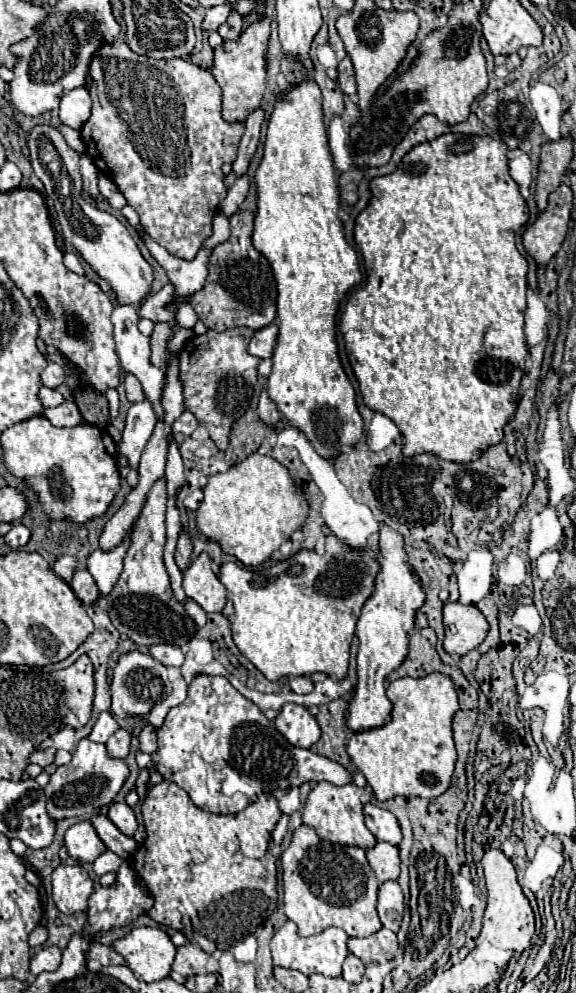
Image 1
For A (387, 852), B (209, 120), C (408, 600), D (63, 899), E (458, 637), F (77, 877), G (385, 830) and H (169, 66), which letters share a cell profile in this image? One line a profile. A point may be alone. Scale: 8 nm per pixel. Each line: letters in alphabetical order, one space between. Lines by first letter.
A
B H
C
D F
E
G

